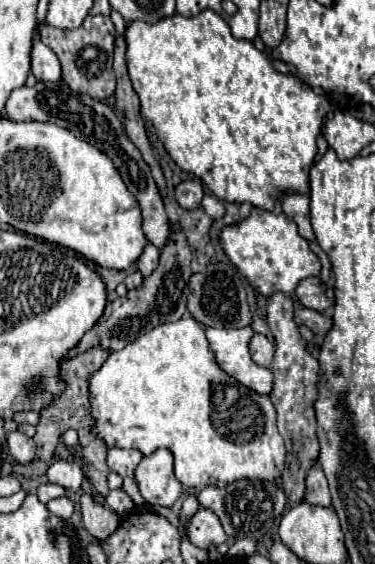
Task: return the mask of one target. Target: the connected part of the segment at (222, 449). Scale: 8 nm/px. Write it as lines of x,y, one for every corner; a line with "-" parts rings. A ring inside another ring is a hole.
180,318
178,322
160,324
126,348
112,352
102,368
90,376
88,388
94,432
106,442
106,446
138,448
142,454
168,448
176,460
176,478
190,490
200,492
204,486
224,488
240,478
274,482
284,470
286,450
284,440
276,428
276,410
270,398
266,398
266,402
260,398
258,402
258,396
252,390
244,388
238,380
220,370
210,352
204,326
200,326
194,318

